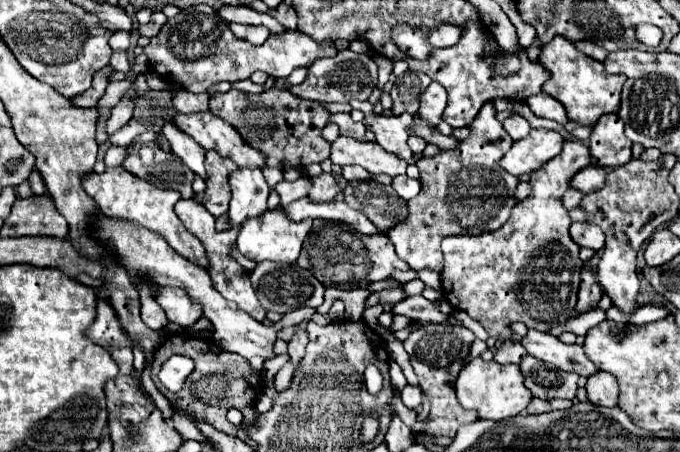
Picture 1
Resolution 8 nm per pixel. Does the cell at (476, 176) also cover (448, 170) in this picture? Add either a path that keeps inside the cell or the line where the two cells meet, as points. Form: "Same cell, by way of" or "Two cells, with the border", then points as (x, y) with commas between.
Same cell, by way of (476, 178)

